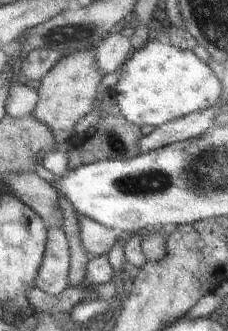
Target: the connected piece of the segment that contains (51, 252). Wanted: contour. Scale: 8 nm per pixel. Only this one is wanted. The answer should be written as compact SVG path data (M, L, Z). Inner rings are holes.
M62 226L48 228L47 235L43 259L33 284L46 294L56 296L68 287L70 249Z

